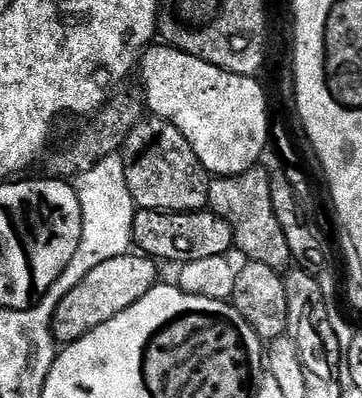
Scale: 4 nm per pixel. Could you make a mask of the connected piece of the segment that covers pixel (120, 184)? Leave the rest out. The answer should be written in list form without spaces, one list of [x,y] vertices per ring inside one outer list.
[[[106,162],[95,163],[87,167],[87,171],[74,182],[75,194],[81,204],[78,212],[82,217],[82,238],[79,237],[70,262],[62,270],[62,274],[74,274],[74,282],[70,282],[70,290],[80,284],[84,276],[104,260],[133,254],[136,250],[132,224],[138,210],[127,188],[125,171],[118,170],[115,176],[111,176],[112,172],[108,165],[109,163]]]

